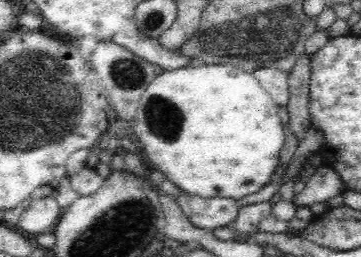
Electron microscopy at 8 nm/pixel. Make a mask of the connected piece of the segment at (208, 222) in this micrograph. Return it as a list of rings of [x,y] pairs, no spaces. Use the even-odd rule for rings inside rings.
[[[181,192],[175,200],[189,221],[200,229],[213,230],[226,226],[237,218],[240,209],[233,198],[202,198]]]

